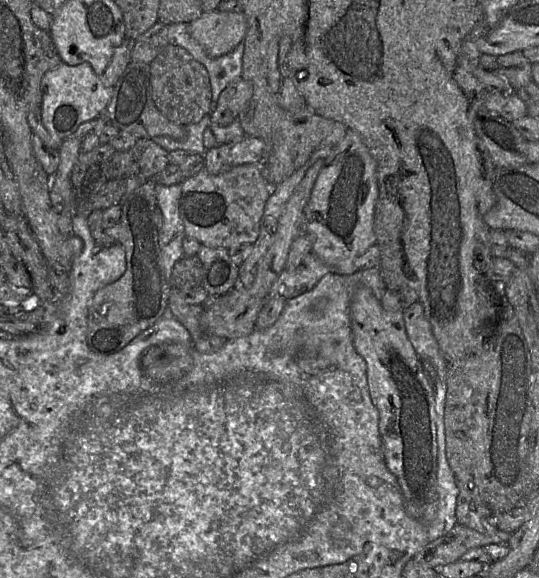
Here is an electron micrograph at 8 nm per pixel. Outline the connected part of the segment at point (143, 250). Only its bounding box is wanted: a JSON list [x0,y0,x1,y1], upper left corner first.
[87,180,172,354]

